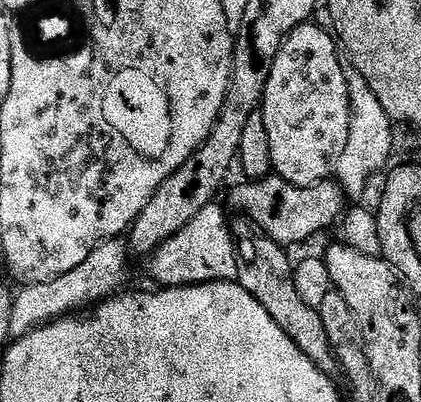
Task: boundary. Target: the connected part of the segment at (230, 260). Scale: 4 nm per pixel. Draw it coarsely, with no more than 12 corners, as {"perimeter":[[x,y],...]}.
{"perimeter":[[220,203],[151,254],[160,287],[236,281],[240,255]]}

